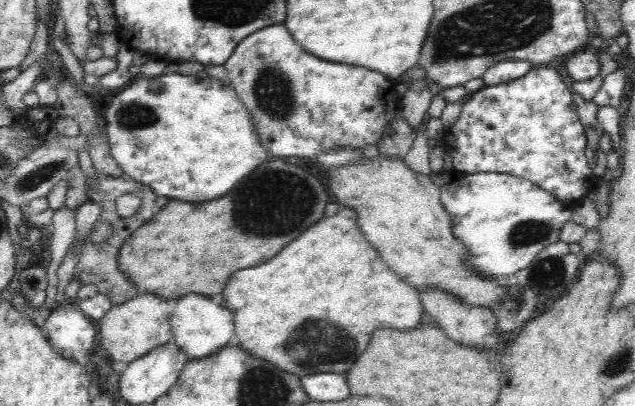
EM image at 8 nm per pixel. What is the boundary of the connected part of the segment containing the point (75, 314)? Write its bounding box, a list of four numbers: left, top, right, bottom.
[44,305,96,358]

